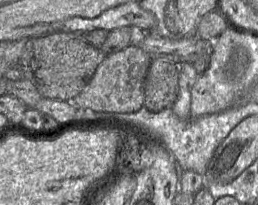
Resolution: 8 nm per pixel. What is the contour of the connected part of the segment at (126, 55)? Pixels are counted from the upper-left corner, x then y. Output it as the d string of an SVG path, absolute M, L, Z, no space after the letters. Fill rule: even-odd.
M130 44L125 49L108 55L83 91L71 102L78 109L90 109L95 112L134 113L144 106L145 78L150 63L150 56L142 48Z

